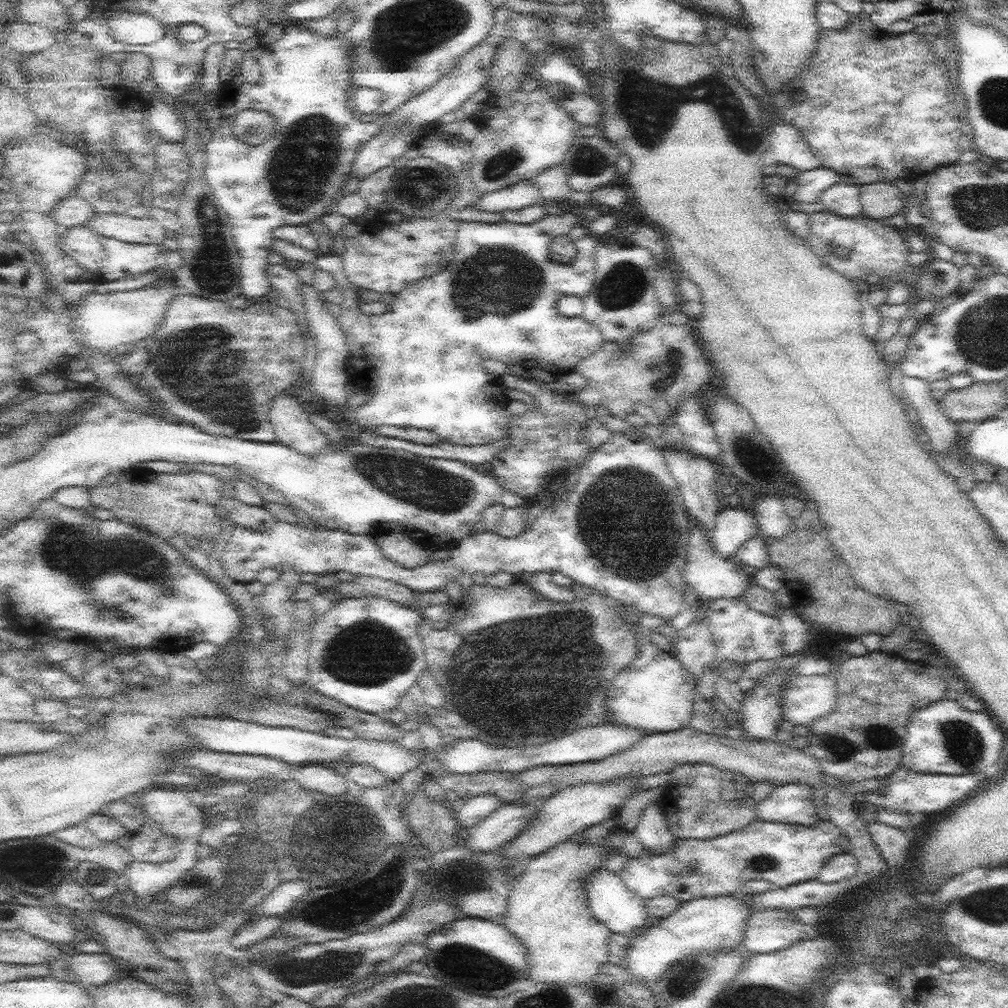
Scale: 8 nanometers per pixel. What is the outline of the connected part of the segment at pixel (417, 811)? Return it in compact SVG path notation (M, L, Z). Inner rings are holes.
M430 776L427 777L416 789L406 810L413 833L421 840L426 850L434 853L456 846L457 832L463 826L454 818L454 809L425 796L423 786L430 779Z

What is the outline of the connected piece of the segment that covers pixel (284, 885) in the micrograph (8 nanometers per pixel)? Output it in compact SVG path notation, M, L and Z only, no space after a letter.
M305 880L282 881L258 906L251 910L251 916L247 920L285 915L305 897L305 894L308 894L309 890L312 888Z

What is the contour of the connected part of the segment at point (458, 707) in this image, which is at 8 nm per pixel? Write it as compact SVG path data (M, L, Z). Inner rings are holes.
M513 582L504 588L474 584L462 590L462 603L467 610L464 619L442 630L432 628L427 617L422 620L420 637L425 644L427 668L444 688L444 708L429 708L430 724L442 732L443 746L474 738L492 746L526 746L544 744L552 738L556 724L572 730L598 726L607 722L604 694L610 682L638 658L634 624L642 614L620 600L584 585L574 584L572 602L555 602L540 598L524 584ZM568 674L576 674L576 682L568 682Z

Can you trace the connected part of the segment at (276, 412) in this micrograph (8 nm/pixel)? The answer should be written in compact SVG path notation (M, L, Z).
M277 394L272 401L269 422L274 428L278 443L290 446L300 454L318 456L329 449L329 438L311 420L310 414L302 410L294 396Z

